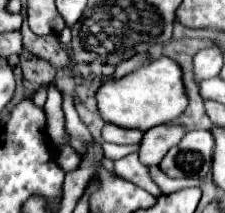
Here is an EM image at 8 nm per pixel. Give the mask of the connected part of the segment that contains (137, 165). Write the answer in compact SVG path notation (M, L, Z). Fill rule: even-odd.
M131 152L131 154L127 154L125 158L117 160L117 162L115 162L115 172L117 172L121 178L125 178L125 180L129 180L129 182L135 182L137 186L145 188L145 190L151 192L153 196L159 196L159 194L161 194L161 190L153 184L147 168L139 162L137 152Z

